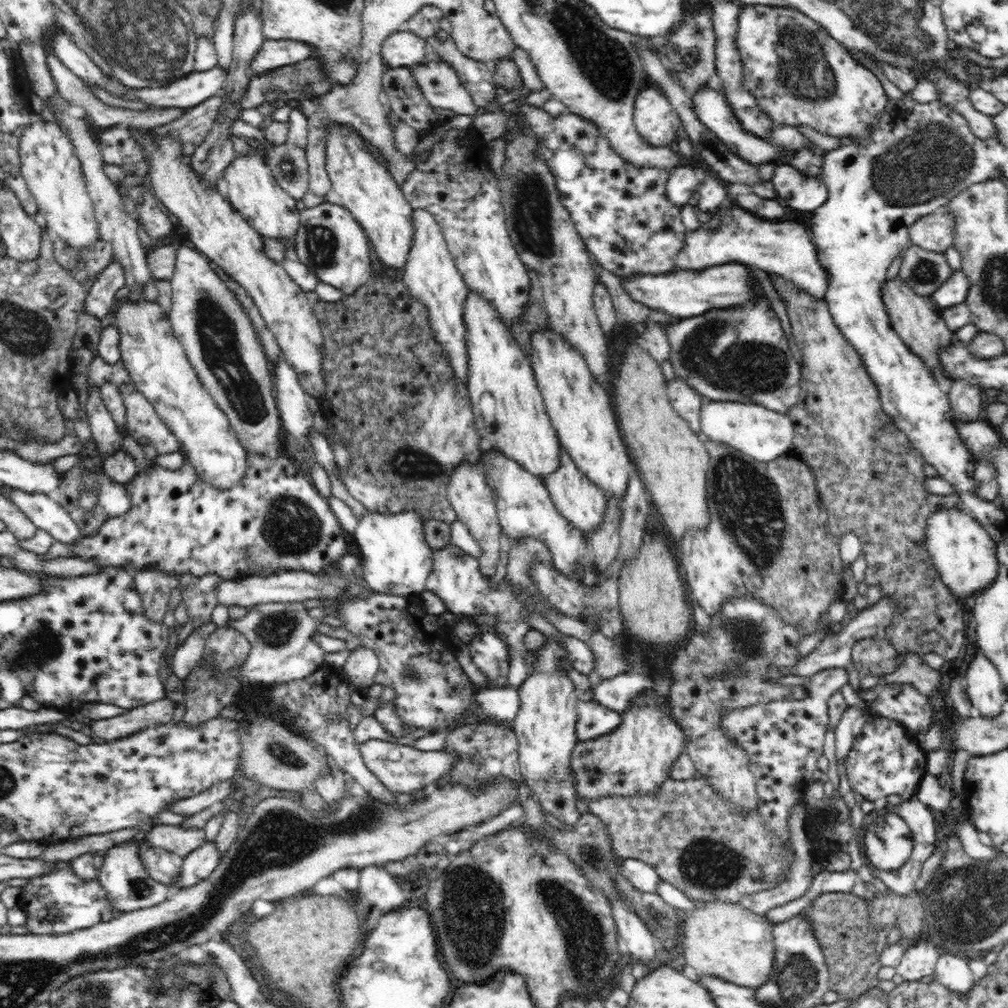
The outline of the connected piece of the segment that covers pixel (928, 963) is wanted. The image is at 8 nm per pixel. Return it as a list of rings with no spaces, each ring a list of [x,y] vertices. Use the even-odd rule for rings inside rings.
[[[920,935],[918,942],[907,946],[896,972],[906,982],[920,981],[924,976],[934,975],[939,952],[940,950],[929,943],[925,936]]]

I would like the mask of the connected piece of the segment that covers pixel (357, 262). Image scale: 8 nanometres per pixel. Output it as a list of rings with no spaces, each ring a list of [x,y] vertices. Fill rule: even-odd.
[[[325,200],[314,208],[299,211],[299,217],[294,257],[308,266],[319,281],[335,287],[343,295],[349,295],[370,280],[372,262],[368,237],[348,209]]]

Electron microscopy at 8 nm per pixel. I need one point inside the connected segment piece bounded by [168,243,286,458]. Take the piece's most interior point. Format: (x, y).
(220, 341)

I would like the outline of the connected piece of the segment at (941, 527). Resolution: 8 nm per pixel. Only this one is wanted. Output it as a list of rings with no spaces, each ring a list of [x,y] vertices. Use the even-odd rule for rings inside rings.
[[[936,508],[926,524],[925,544],[941,582],[961,602],[972,594],[986,590],[998,576],[995,542],[982,524],[964,508]]]

